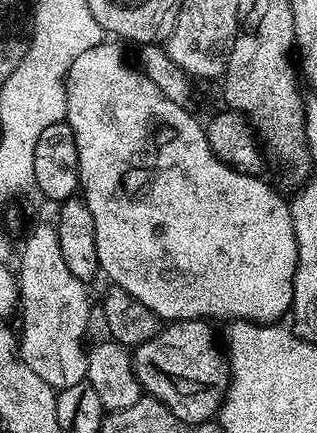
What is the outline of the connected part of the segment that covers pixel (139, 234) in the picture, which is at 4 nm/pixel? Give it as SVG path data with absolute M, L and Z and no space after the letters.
M103 41L87 53L75 57L69 75L65 79L65 96L67 113L65 119L75 133L75 145L79 149L80 190L87 209L95 221L95 249L100 270L109 274L109 283L121 287L131 297L143 301L162 321L178 319L229 319L264 325L277 323L290 314L293 306L293 278L297 268L297 242L293 218L289 212L290 200L284 199L273 187L264 183L264 178L255 175L244 175L233 167L228 167L222 159L211 153L211 147L205 136L202 120L193 119L192 110L167 101L163 93L132 62L125 60L125 55L116 47L116 42Z

